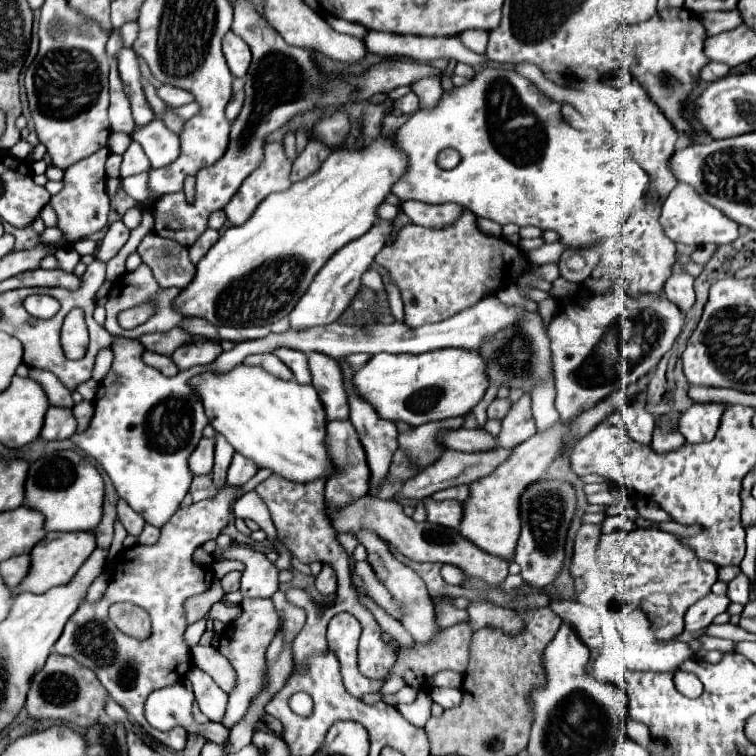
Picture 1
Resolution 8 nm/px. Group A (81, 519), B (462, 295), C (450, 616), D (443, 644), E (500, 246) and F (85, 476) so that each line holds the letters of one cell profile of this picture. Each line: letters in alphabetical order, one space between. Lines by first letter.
A F
B E
C
D

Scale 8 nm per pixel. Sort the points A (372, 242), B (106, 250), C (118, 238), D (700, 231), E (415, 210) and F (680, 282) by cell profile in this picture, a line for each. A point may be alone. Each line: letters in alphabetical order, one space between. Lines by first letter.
A
B C
D
E
F

